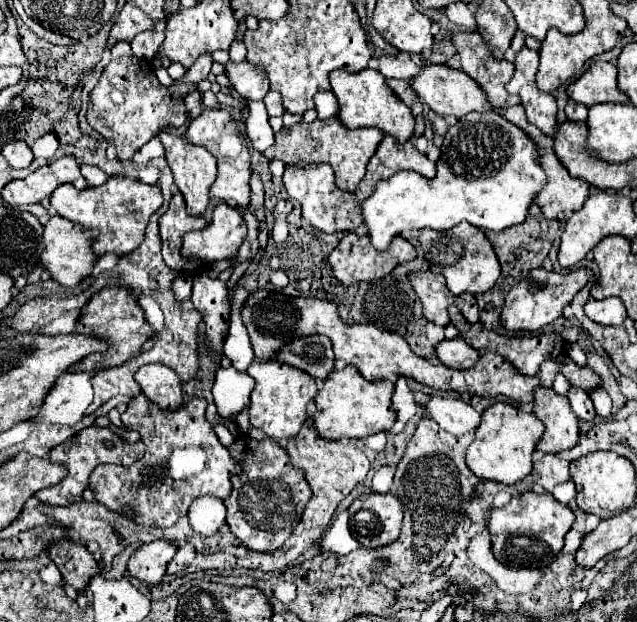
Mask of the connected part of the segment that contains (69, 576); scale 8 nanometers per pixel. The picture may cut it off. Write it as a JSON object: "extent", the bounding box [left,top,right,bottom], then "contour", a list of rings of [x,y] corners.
{"extent":[48,538,102,596],"contour":[[[62,538],[48,546],[50,560],[58,566],[64,586],[72,586],[78,596],[84,596],[86,586],[94,574],[102,570],[100,562],[92,558],[86,546],[76,544],[70,538]]]}

